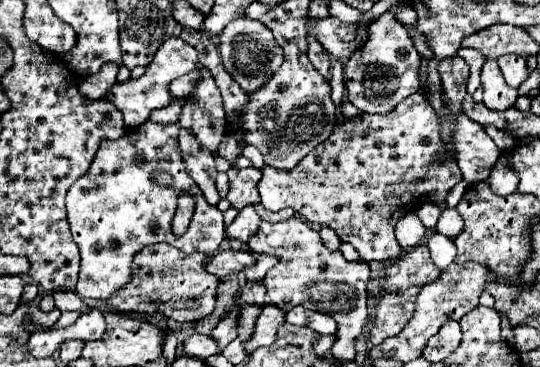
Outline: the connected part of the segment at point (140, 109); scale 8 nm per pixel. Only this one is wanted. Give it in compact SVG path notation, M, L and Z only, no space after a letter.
M169 38L167 42L163 42L159 46L153 62L147 66L147 72L139 80L127 80L127 82L115 84L103 98L113 102L121 110L121 114L125 116L127 128L135 128L135 126L141 126L143 122L147 122L153 110L167 108L171 100L175 102L175 96L171 96L171 92L169 92L169 84L175 78L191 72L193 68L197 68L197 50L191 44L183 42L181 38Z

